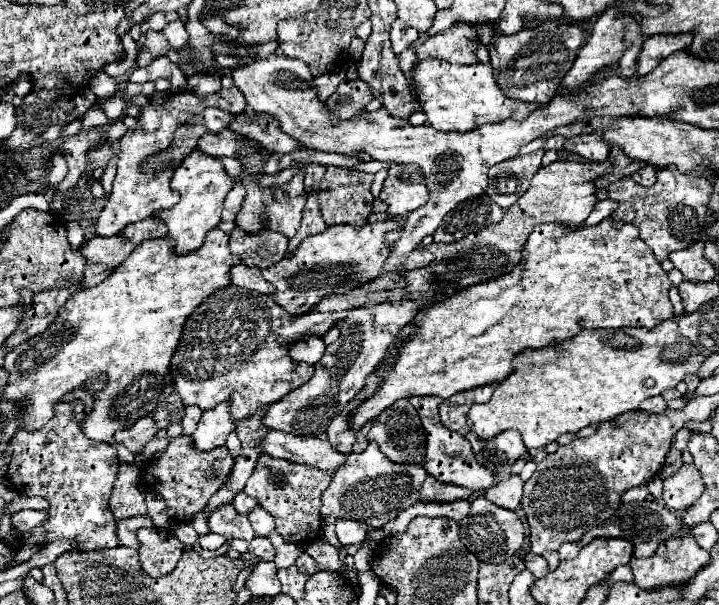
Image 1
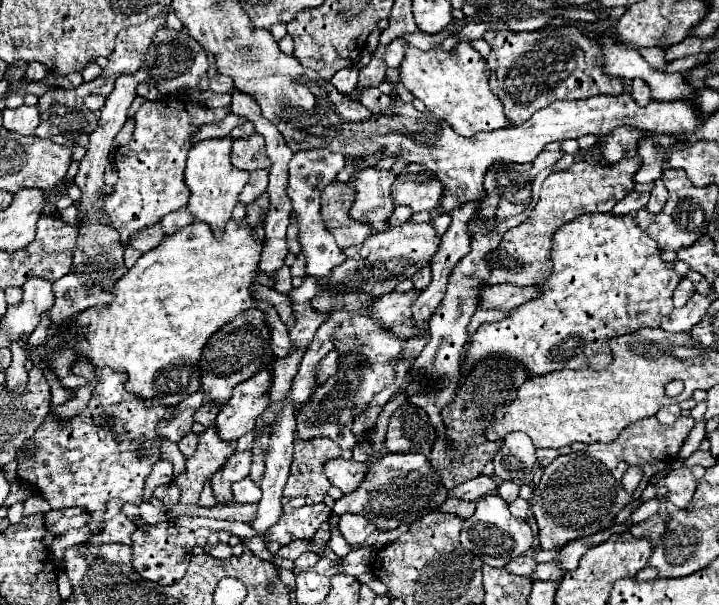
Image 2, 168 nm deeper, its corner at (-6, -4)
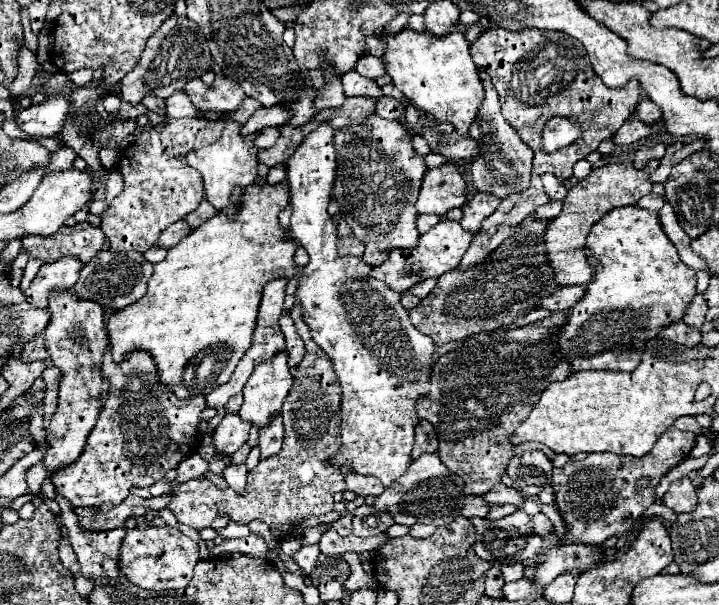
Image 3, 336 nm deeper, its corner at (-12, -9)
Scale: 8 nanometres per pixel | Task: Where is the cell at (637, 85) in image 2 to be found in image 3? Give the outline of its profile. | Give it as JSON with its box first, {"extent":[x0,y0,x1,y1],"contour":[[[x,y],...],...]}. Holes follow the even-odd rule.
{"extent":[634,98,662,124],"contour":[[[644,98],[644,100],[638,104],[638,108],[636,108],[634,114],[636,114],[642,122],[646,122],[646,124],[654,124],[654,122],[662,120],[660,108],[658,108],[652,100],[648,100],[648,98]]]}

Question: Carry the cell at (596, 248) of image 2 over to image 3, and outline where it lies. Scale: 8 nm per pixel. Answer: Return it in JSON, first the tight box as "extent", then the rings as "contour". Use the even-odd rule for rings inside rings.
{"extent":[558,206,696,372],"contour":[[[624,206],[624,208],[616,208],[612,212],[608,212],[600,222],[596,222],[588,234],[588,262],[596,266],[596,276],[594,280],[588,284],[584,298],[574,304],[568,310],[568,324],[564,326],[564,330],[558,332],[558,344],[560,344],[560,352],[570,360],[574,370],[622,370],[622,372],[634,372],[640,364],[640,356],[638,352],[644,350],[644,344],[652,338],[656,338],[656,332],[664,326],[670,326],[674,322],[680,322],[686,308],[690,306],[692,298],[696,296],[696,272],[690,270],[686,264],[682,264],[674,244],[668,240],[668,236],[664,236],[664,230],[660,228],[660,220],[656,220],[658,212],[650,212],[644,208],[634,208],[634,206]]]}

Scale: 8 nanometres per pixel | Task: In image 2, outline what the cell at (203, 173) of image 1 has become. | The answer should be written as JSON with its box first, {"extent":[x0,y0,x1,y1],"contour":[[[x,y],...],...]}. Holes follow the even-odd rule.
{"extent":[184,137,250,239],"contour":[[[232,137],[200,141],[198,145],[194,145],[190,149],[188,159],[186,159],[186,171],[184,171],[184,183],[190,189],[190,201],[188,201],[186,209],[194,215],[196,221],[210,225],[216,239],[222,237],[224,225],[230,221],[232,209],[238,203],[238,193],[250,179],[250,173],[236,169],[232,165],[232,161],[230,161],[232,145],[230,143],[232,143]]]}

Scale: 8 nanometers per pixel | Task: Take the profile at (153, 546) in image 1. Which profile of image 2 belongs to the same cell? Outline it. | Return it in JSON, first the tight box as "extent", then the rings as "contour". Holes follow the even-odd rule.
{"extent":[132,521,196,585],"contour":[[[164,521],[164,523],[155,525],[142,525],[132,533],[134,569],[148,581],[154,581],[158,585],[174,585],[184,577],[194,545],[196,545],[194,533],[177,526],[172,521]]]}

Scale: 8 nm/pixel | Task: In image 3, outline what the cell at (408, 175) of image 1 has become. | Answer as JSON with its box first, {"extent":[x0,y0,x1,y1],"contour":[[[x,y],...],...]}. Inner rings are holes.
{"extent":[416,162,468,216],"contour":[[[448,162],[444,166],[426,172],[416,210],[420,214],[440,214],[444,216],[452,208],[462,208],[468,202],[466,182],[456,164]]]}

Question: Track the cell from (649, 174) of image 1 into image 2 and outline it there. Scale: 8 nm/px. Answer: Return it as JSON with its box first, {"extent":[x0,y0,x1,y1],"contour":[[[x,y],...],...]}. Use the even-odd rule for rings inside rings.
{"extent":[646,179,668,211],"contour":[[[656,179],[656,181],[654,181],[654,189],[650,191],[650,201],[648,201],[646,209],[648,209],[648,211],[662,211],[666,199],[668,199],[666,187],[664,187],[662,179]]]}

